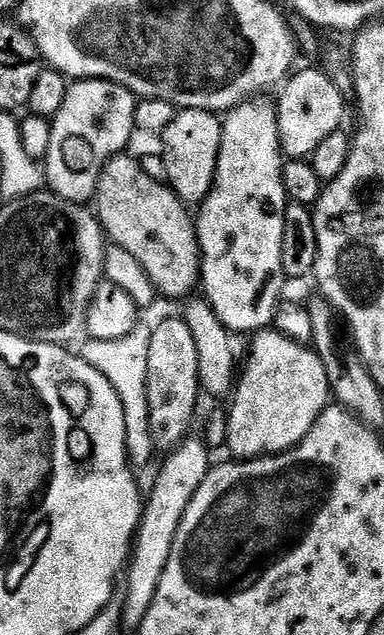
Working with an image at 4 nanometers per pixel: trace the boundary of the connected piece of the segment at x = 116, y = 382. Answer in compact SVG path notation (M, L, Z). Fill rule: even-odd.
M135 328L130 334L120 339L96 339L84 342L82 350L80 349L80 357L88 364L92 364L92 368L96 368L96 372L100 372L100 376L104 376L104 380L108 380L108 384L112 384L112 388L116 388L116 392L124 404L128 458L135 467L142 466L156 454L150 431L150 409L146 395L150 330Z

